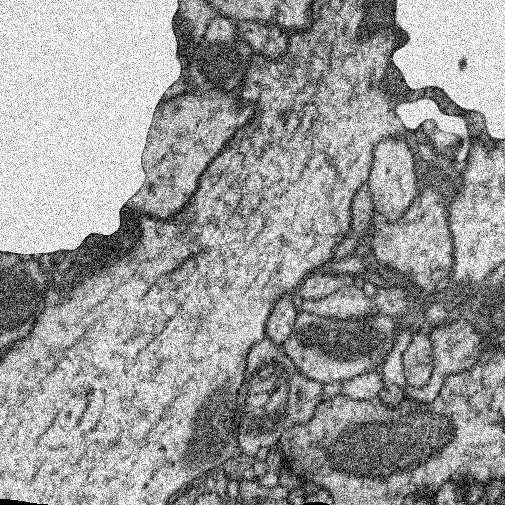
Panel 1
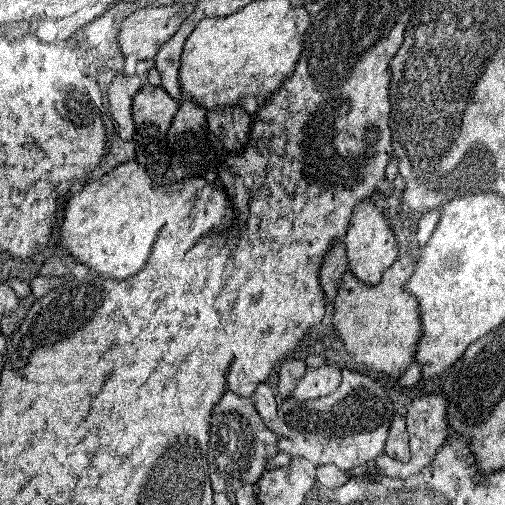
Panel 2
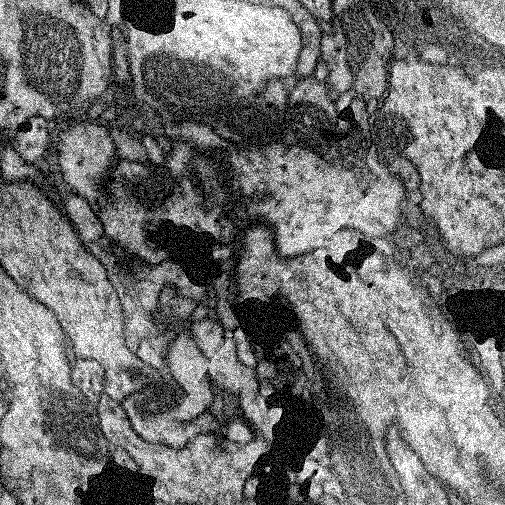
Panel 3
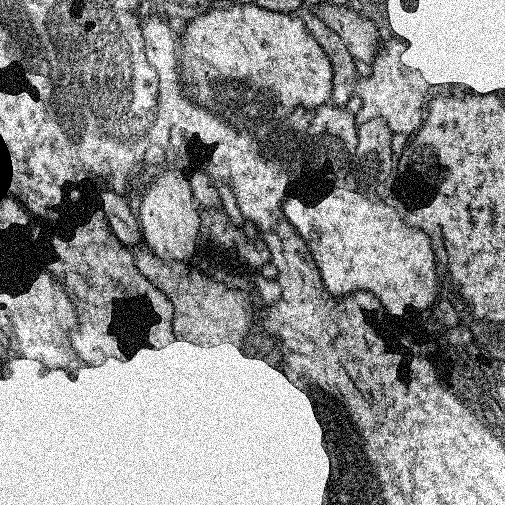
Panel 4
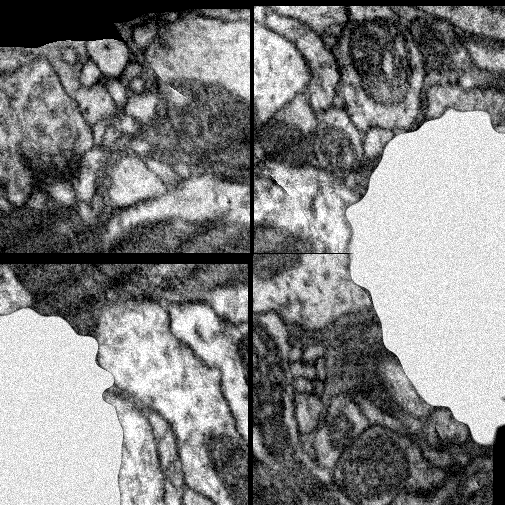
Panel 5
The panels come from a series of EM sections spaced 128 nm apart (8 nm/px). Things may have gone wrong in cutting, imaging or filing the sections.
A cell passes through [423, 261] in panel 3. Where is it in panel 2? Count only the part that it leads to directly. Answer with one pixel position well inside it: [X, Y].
[39, 287]

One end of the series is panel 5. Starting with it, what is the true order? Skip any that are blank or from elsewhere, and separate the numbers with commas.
5, 3, 4, 2, 1

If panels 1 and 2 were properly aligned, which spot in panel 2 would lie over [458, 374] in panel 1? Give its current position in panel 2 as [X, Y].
[442, 453]

